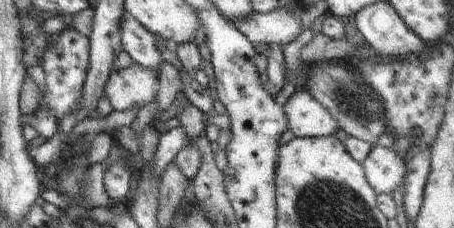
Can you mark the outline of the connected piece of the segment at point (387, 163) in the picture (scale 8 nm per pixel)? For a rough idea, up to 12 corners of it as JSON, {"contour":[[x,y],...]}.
{"contour":[[373,146],[360,164],[376,195],[404,185],[405,161],[397,152]]}

